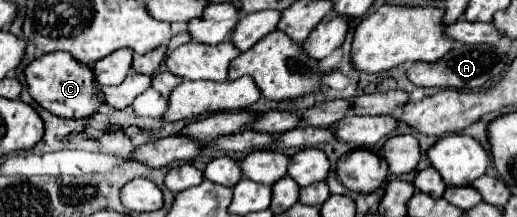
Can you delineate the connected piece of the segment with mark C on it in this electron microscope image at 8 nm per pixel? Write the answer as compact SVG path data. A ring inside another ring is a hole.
M69 53L41 55L33 59L23 73L31 99L59 117L87 117L103 105L103 97L97 93L99 85L95 85L91 65L79 65L79 61L75 61Z

